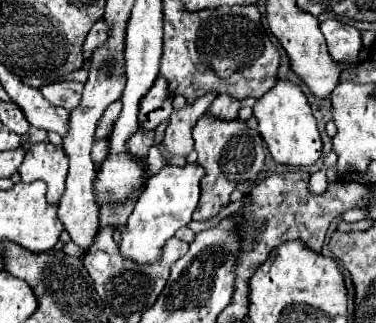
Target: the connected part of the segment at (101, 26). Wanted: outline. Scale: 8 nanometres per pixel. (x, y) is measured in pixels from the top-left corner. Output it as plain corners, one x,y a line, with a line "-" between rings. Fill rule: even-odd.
103,19
101,21
97,21
95,25
93,25
93,29
91,29
91,33
87,35
87,39
85,39
85,47
83,47
83,57
85,57
85,65
89,65
89,59
91,59
91,53
93,53
93,49
95,47
99,47
105,39
107,39
107,27
105,27
105,23
103,23

